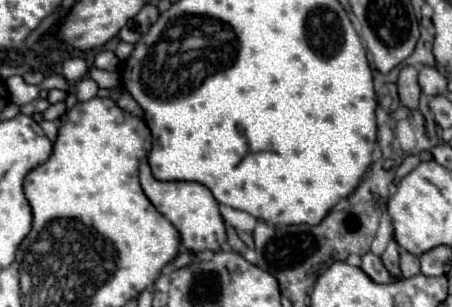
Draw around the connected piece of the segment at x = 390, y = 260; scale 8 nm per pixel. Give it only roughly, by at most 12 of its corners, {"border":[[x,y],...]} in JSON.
{"border":[[391,240],[381,254],[383,266],[393,278],[399,278],[399,248]]}

